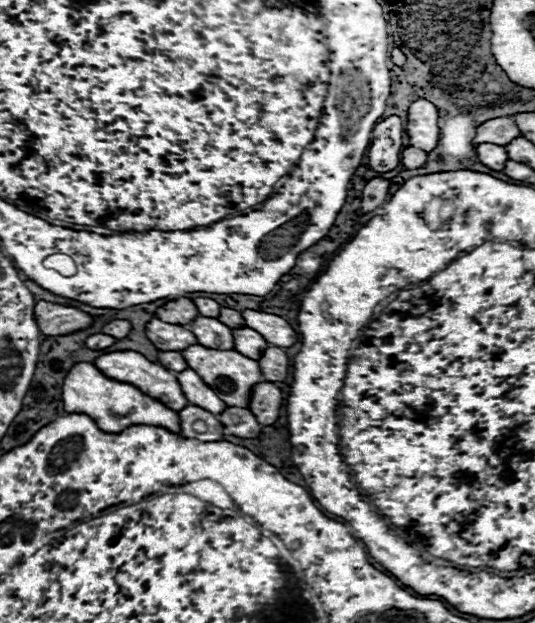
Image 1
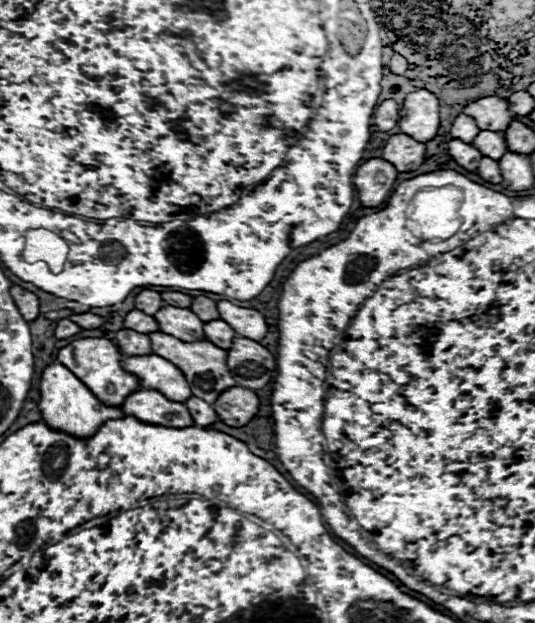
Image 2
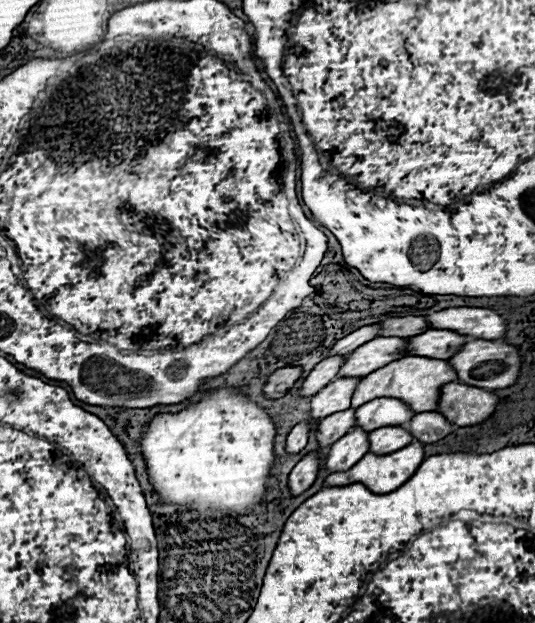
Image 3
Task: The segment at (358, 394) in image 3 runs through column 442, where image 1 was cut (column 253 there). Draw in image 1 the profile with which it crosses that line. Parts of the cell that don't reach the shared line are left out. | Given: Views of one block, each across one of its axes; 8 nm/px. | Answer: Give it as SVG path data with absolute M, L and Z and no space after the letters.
M194 344L192 348L182 350L182 356L188 364L188 368L192 368L194 372L198 372L198 376L202 376L204 384L214 388L214 394L226 404L226 406L242 406L248 408L248 398L250 398L250 390L254 384L264 382L258 362L252 358L242 356L236 350L212 350L212 348L204 348L200 344Z

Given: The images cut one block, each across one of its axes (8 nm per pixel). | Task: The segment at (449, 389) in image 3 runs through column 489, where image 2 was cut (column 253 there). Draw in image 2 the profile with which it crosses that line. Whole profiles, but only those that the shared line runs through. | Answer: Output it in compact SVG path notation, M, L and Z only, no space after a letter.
M228 388L226 392L222 392L222 396L218 396L218 400L214 402L214 410L218 414L218 418L228 424L228 426L246 426L258 412L260 408L260 400L258 396L248 390L248 388Z

